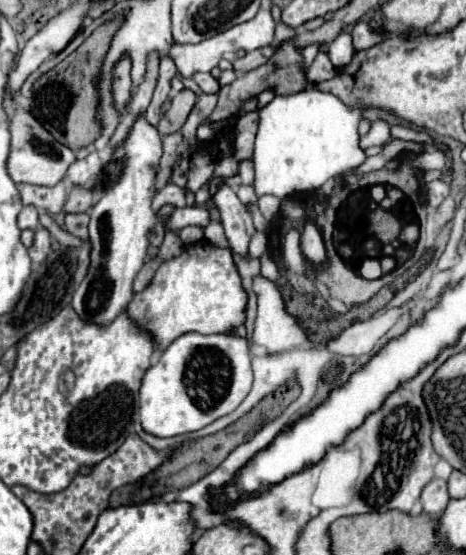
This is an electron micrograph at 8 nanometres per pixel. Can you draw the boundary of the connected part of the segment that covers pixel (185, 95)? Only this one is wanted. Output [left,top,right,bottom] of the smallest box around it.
[163,90,197,132]

